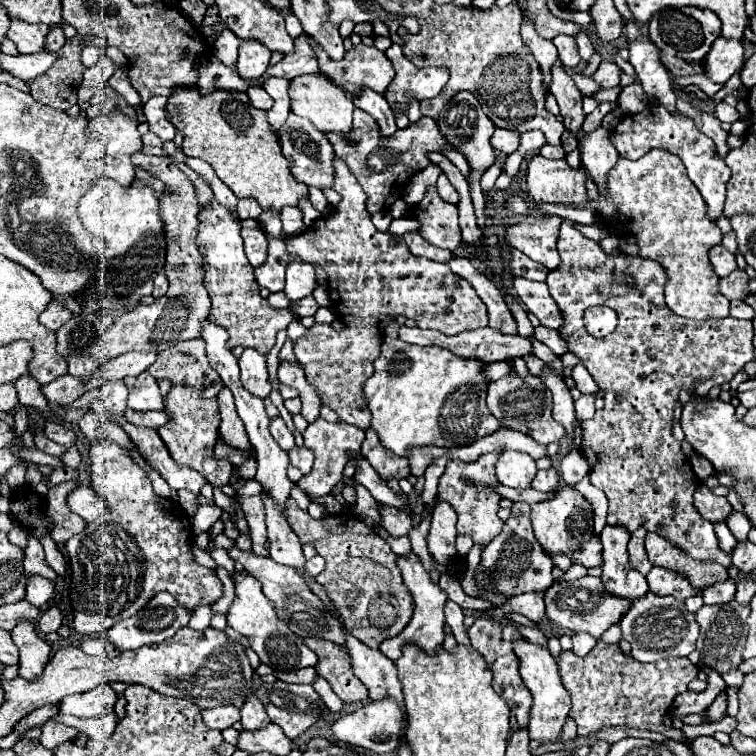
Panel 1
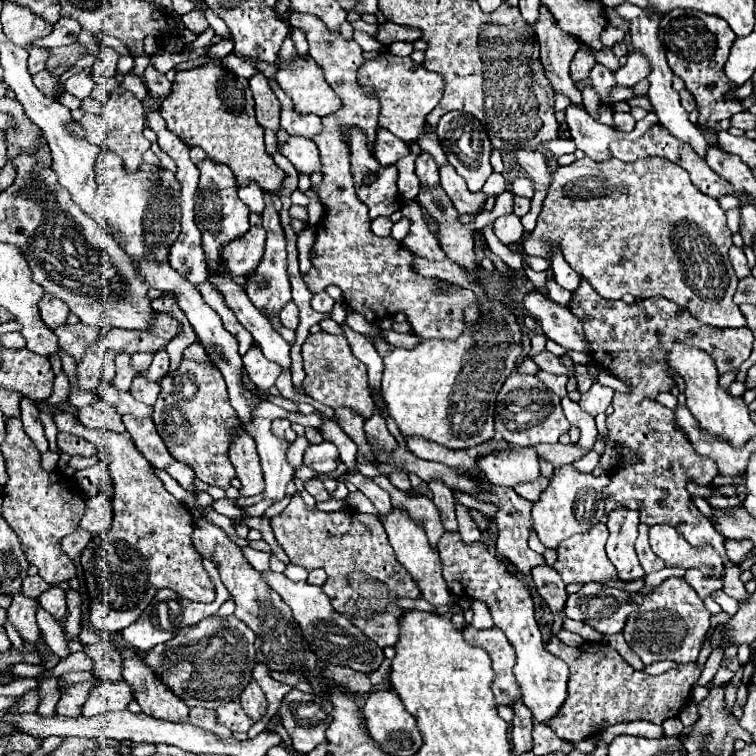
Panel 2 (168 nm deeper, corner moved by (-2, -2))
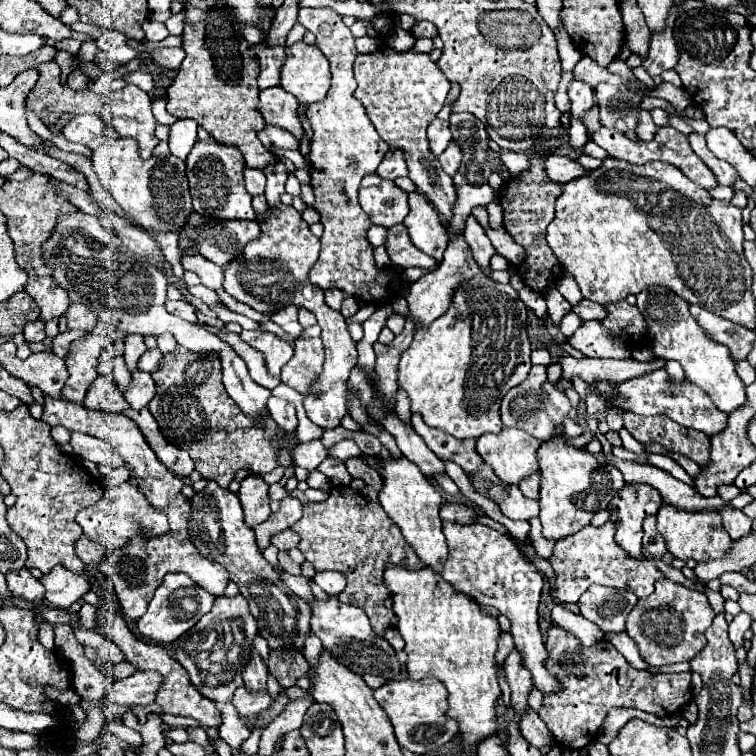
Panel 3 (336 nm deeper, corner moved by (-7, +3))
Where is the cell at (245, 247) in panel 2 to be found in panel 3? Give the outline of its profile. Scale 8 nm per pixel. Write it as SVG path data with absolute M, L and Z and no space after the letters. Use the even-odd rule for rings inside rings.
M192 213L182 233L198 243L198 251L202 257L224 267L226 263L242 255L246 243L258 239L260 223L208 221L208 217Z

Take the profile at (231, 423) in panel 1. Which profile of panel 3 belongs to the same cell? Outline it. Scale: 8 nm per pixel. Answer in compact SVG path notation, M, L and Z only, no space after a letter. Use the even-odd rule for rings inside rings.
M248 473L238 491L246 525L256 527L258 523L270 517L270 499L268 499L268 483L258 473Z

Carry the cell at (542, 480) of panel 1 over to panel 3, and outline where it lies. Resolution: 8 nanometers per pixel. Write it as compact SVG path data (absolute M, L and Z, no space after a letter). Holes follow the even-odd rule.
M534 473L534 475L526 477L526 479L522 479L522 481L518 483L518 487L520 487L520 491L522 491L524 497L528 497L528 499L538 499L538 493L540 493L540 475Z

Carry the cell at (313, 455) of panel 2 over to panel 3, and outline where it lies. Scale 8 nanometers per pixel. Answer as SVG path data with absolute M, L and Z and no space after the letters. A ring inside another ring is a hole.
M340 441L340 443L336 443L330 451L328 451L328 455L330 457L336 457L336 459L340 459L340 461L348 461L348 459L352 459L352 457L358 457L360 455L360 449L356 447L356 443L354 441Z

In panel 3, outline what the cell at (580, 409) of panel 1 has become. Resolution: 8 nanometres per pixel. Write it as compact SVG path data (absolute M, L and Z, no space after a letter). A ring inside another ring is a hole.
M658 369L658 371L652 371L650 375L642 375L638 379L628 379L628 381L614 385L610 403L622 411L634 411L640 415L664 413L670 419L674 419L676 423L698 429L698 431L706 433L708 437L712 437L714 433L720 433L726 427L726 419L728 419L728 415L718 411L718 407L710 401L710 397L702 389L698 389L690 381L686 381L684 385L672 383L664 369Z

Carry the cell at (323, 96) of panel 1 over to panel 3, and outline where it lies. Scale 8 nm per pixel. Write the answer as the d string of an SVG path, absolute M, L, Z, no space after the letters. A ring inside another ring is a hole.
M304 41L288 47L280 71L280 85L302 103L318 103L326 99L330 89L330 69L322 51Z

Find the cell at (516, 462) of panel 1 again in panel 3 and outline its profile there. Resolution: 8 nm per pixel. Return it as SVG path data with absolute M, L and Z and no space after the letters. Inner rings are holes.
M502 429L498 435L486 433L476 439L478 453L494 467L494 475L502 483L518 485L524 477L538 471L538 447L540 441L530 437L522 429Z

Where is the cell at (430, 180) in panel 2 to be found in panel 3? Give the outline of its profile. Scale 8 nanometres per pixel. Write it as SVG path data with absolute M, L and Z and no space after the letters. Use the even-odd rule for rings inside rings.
M434 119L428 127L428 141L430 141L430 151L434 157L438 157L450 143L452 135L450 135L450 129L448 129L448 121L440 121L440 119Z

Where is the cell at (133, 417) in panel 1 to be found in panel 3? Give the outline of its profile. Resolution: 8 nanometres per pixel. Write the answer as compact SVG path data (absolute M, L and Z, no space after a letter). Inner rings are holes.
M114 347L104 349L104 353L100 355L98 371L102 375L110 375L116 381L116 385L118 385L120 391L126 391L126 387L130 385L130 375L132 373L128 371L128 367L124 363L124 357Z

